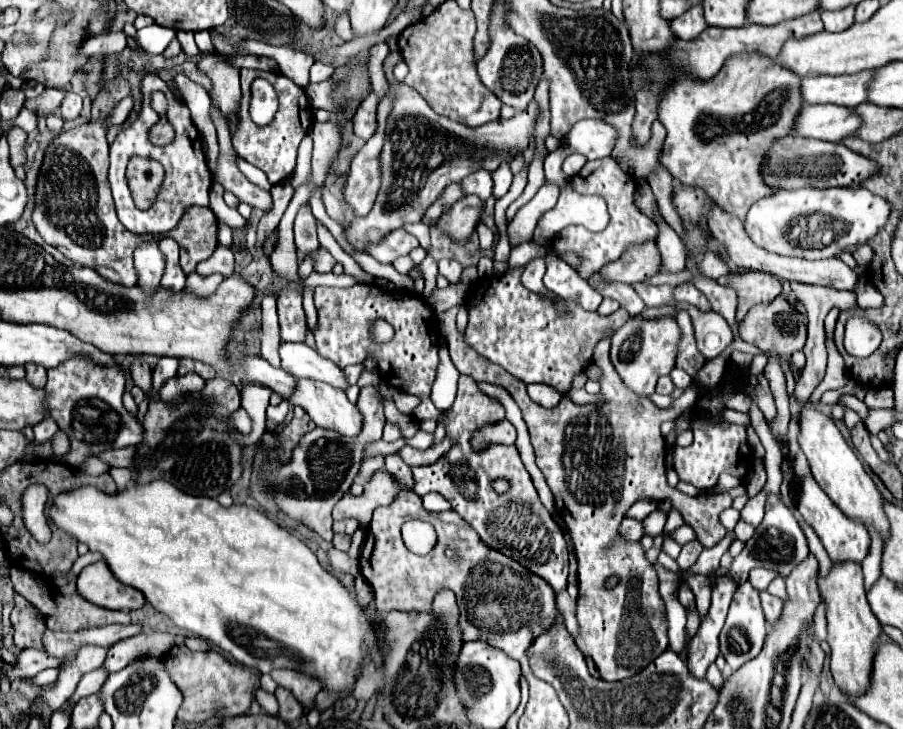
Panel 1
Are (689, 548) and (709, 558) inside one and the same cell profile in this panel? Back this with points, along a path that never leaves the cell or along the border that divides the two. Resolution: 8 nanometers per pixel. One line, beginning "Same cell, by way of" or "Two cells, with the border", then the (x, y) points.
Two cells, with the border (686, 572), (696, 563), (700, 553), (705, 548)

